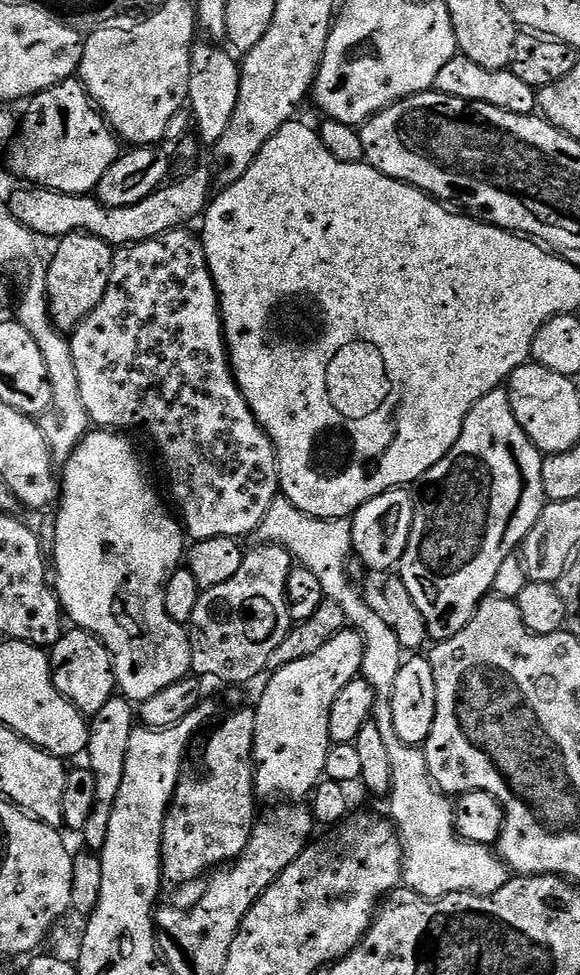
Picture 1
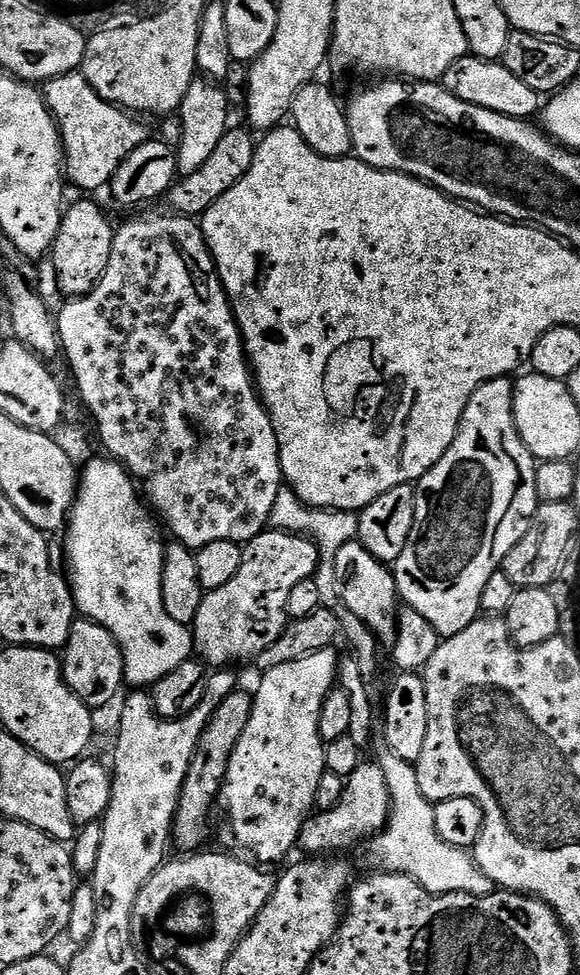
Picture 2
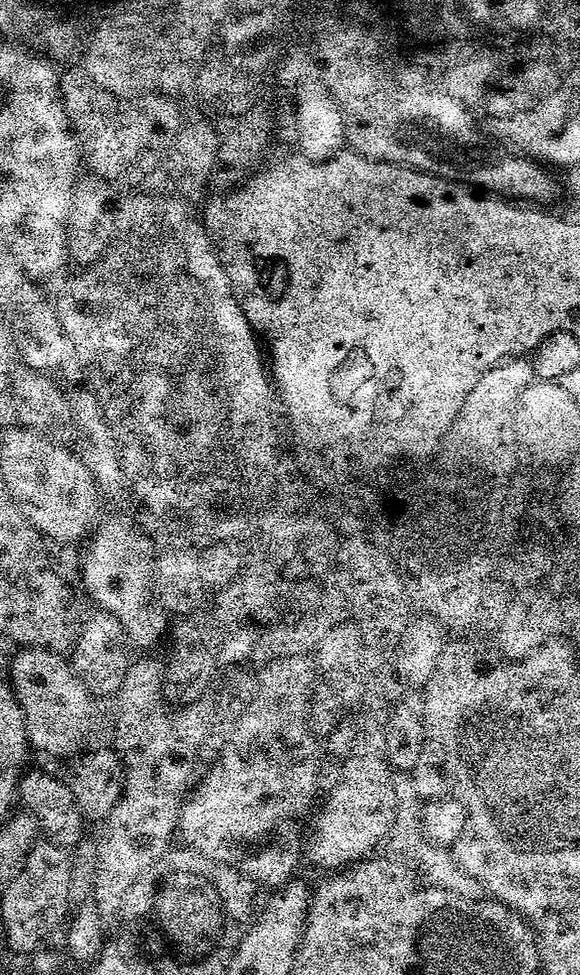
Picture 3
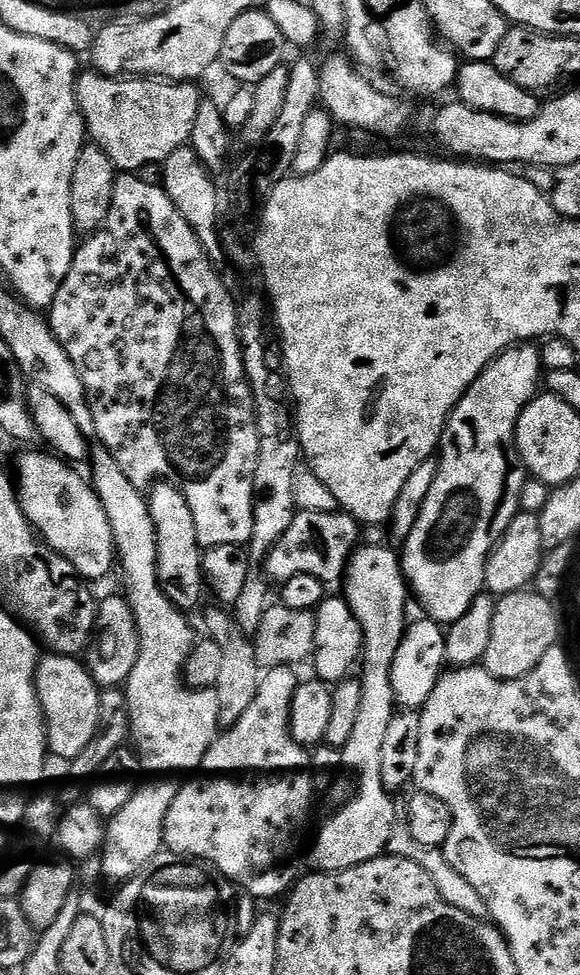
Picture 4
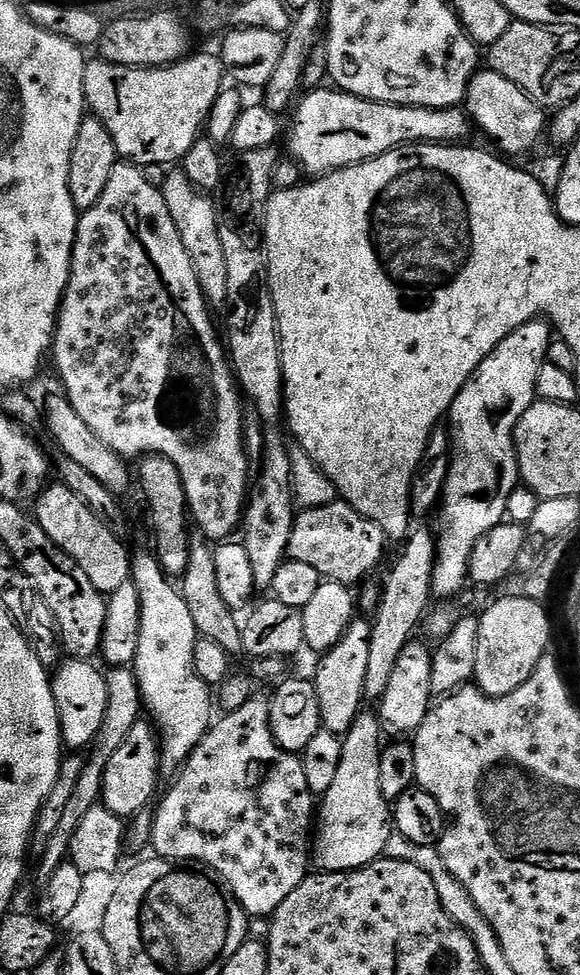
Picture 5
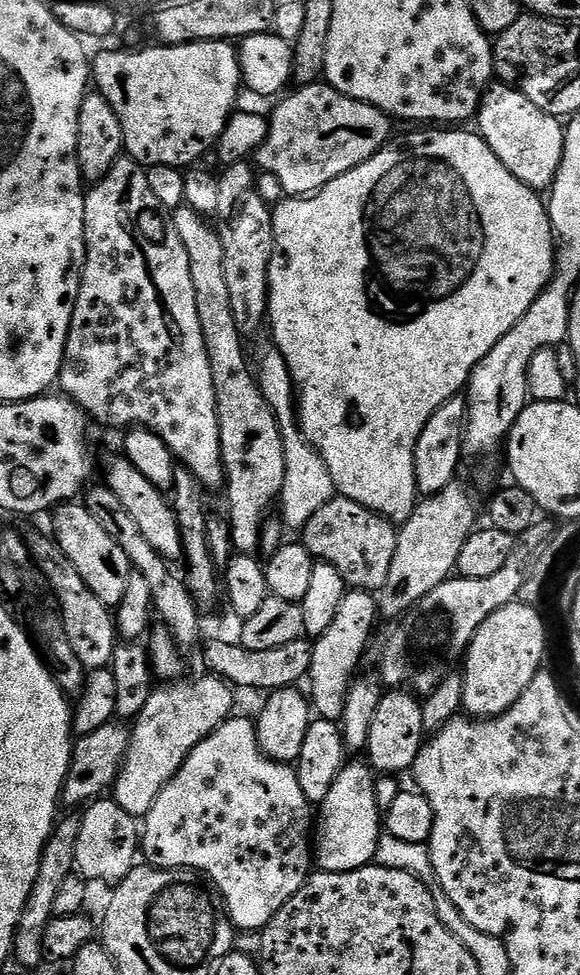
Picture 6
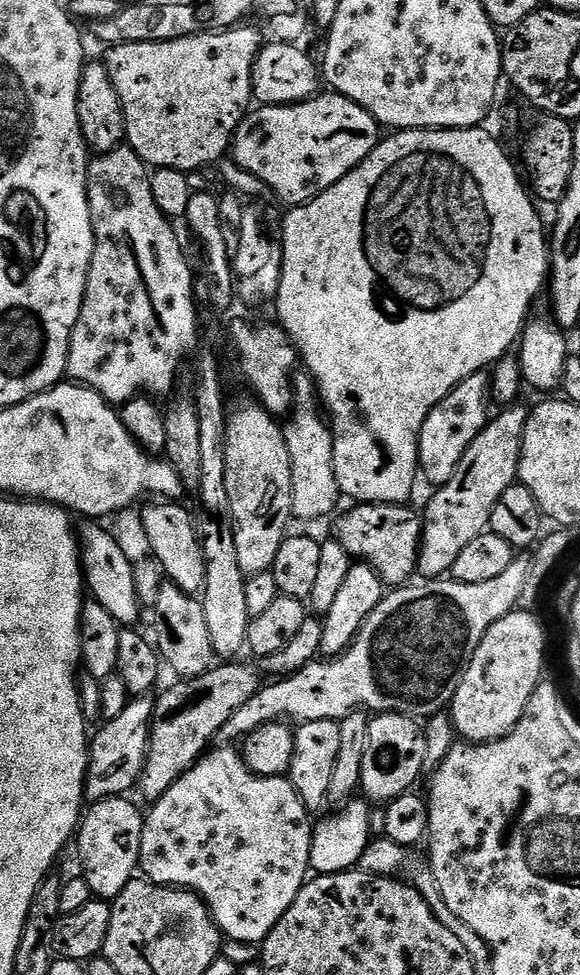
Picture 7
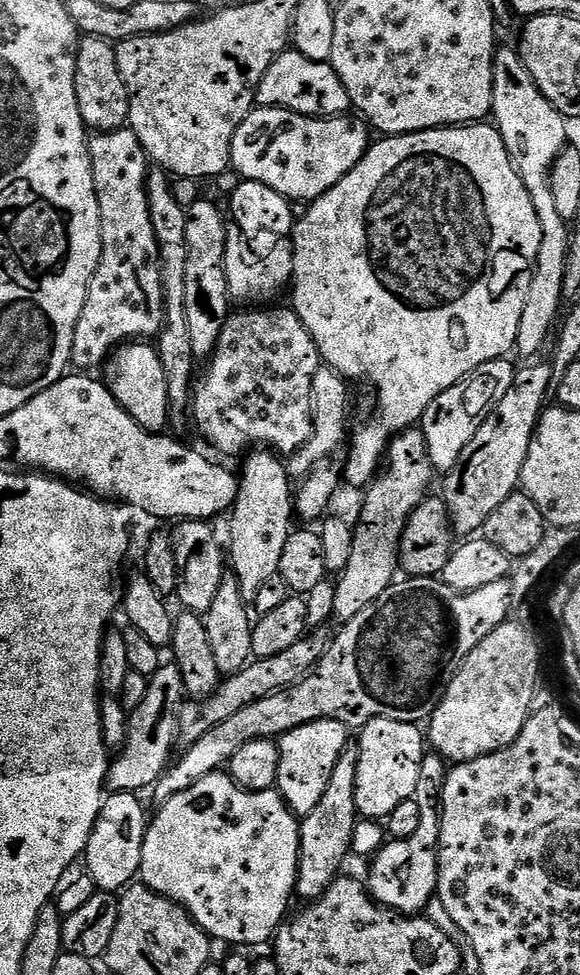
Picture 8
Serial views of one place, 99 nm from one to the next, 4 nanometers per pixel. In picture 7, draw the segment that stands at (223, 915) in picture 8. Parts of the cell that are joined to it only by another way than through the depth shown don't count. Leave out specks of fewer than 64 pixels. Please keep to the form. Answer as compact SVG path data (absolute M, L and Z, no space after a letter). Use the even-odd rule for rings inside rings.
M216 746L149 808L142 830L139 871L153 884L187 888L202 897L227 939L263 945L310 876L314 820L308 817L310 809L298 798L291 779L254 774L235 747Z

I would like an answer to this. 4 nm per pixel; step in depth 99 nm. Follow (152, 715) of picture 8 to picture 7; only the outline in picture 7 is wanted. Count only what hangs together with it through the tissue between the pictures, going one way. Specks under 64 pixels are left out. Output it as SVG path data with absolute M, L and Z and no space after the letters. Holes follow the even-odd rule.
M137 695L129 699L126 710L118 714L118 718L104 720L101 728L95 729L88 745L88 773L84 779L84 799L88 802L108 800L111 796L124 796L128 791L135 789L140 782L140 775L148 757L148 743L152 733L152 715L156 709L156 701L151 695Z

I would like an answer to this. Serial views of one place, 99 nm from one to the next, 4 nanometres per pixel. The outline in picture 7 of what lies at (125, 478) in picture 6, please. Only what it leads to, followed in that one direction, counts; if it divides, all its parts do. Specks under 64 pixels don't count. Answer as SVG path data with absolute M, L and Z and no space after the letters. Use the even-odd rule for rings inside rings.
M159 502L143 505L140 512L140 528L148 539L148 548L160 571L164 573L167 583L178 586L178 590L200 594L206 582L206 558L202 554L200 539L196 533L196 520L183 508L180 502Z

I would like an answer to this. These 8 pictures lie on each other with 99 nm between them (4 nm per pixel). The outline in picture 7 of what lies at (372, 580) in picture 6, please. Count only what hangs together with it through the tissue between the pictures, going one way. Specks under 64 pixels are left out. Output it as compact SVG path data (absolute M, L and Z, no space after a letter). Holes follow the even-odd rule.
M357 503L349 512L342 512L335 517L334 538L353 561L370 565L388 586L409 583L417 575L420 535L424 529L419 511L415 512L408 504Z

